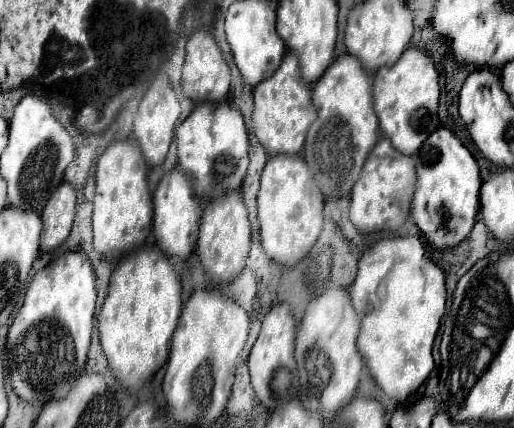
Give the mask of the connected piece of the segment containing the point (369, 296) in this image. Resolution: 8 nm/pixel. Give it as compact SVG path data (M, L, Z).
M417 235L379 239L371 245L359 259L357 277L349 289L353 305L359 303L361 311L361 331L357 347L367 361L369 373L387 397L395 401L405 401L407 395L415 393L419 385L429 377L433 369L433 341L439 331L441 317L445 313L445 273L427 257L425 247Z

